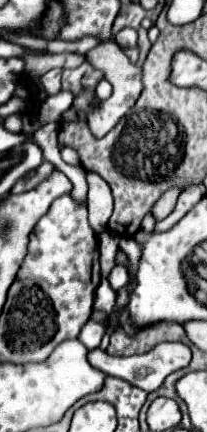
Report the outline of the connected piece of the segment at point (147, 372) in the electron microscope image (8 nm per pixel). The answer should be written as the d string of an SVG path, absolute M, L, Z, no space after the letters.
M159 343L159 345L155 345L151 351L147 351L147 353L143 353L143 355L113 357L113 355L109 355L109 353L105 353L103 349L97 347L97 349L91 349L91 351L87 353L87 361L89 361L95 369L103 371L105 375L119 377L119 379L123 379L123 381L127 381L127 383L133 383L135 387L143 389L145 393L151 393L151 391L155 391L155 389L161 387L163 379L165 379L169 373L173 373L173 371L183 369L183 367L189 365L189 361L191 361L191 351L189 351L189 347L187 347L185 343Z

